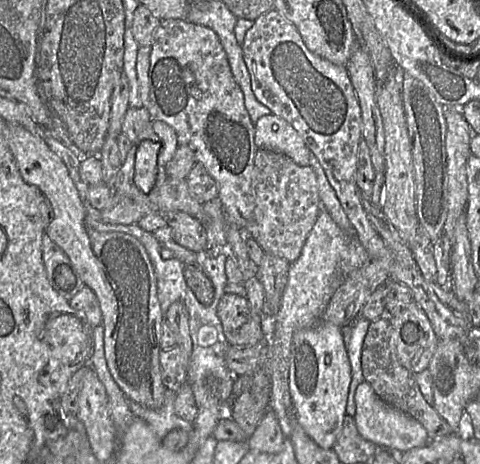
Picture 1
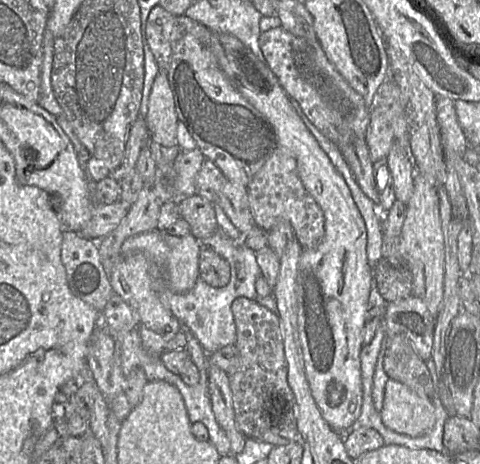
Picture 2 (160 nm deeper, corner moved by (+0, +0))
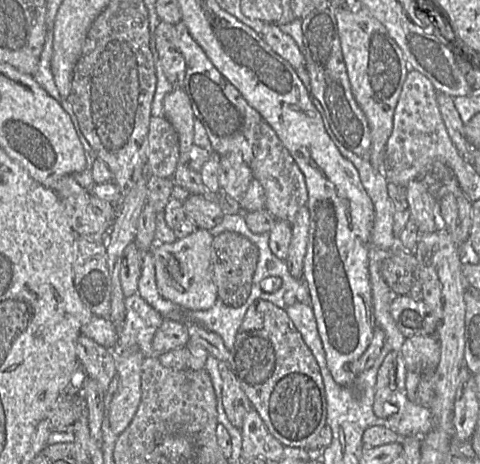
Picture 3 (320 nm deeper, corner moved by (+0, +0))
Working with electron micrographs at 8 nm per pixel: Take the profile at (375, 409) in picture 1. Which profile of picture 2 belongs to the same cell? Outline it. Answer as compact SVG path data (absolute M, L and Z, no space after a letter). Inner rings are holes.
M388 380L380 416L387 428L410 437L419 437L432 430L435 407L430 398L418 395L401 382Z

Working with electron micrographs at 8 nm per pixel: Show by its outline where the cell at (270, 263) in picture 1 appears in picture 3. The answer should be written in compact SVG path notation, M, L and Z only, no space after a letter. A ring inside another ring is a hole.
M265 120L257 126L255 154L250 167L253 178L257 179L264 189L265 208L276 221L283 220L292 223L300 208L307 204L308 191L305 177L276 132Z

